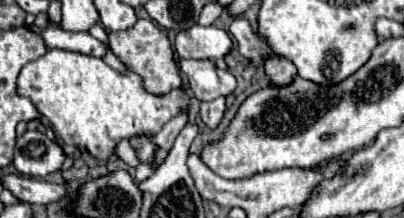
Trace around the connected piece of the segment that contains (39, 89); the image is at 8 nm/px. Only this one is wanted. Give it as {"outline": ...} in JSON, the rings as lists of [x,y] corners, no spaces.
{"outline":[[[50,49],[42,59],[30,61],[18,77],[18,93],[34,99],[36,109],[50,119],[56,135],[68,143],[86,149],[94,159],[98,161],[108,161],[114,159],[114,151],[120,139],[132,139],[138,135],[156,135],[164,123],[168,123],[174,115],[182,111],[190,111],[190,97],[184,87],[172,89],[166,95],[154,95],[144,89],[144,79],[134,73],[118,73],[112,67],[108,67],[102,59],[84,55],[84,53],[74,53],[74,51],[64,51],[64,49]]]}

